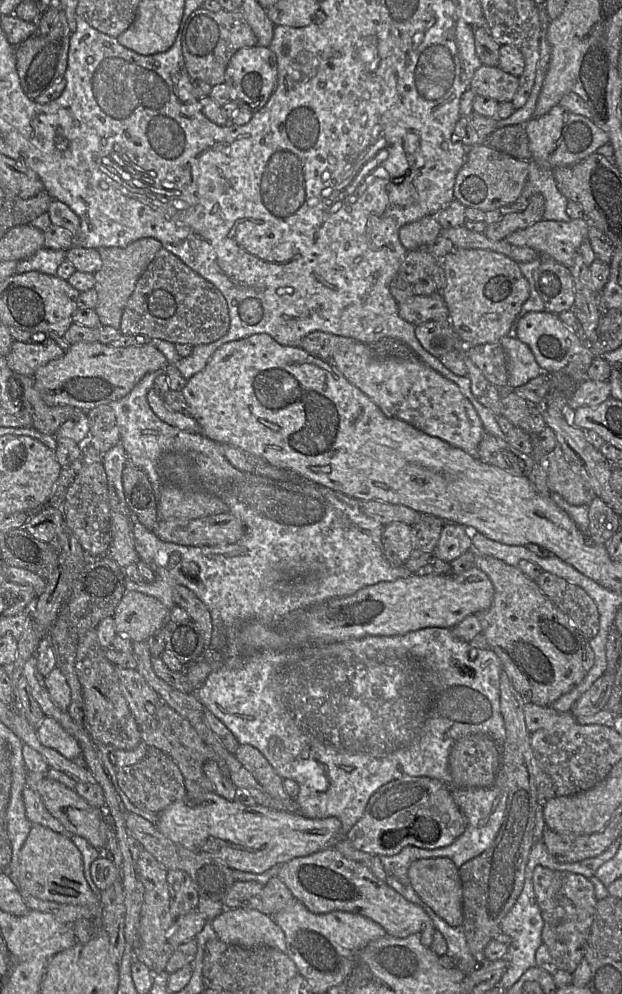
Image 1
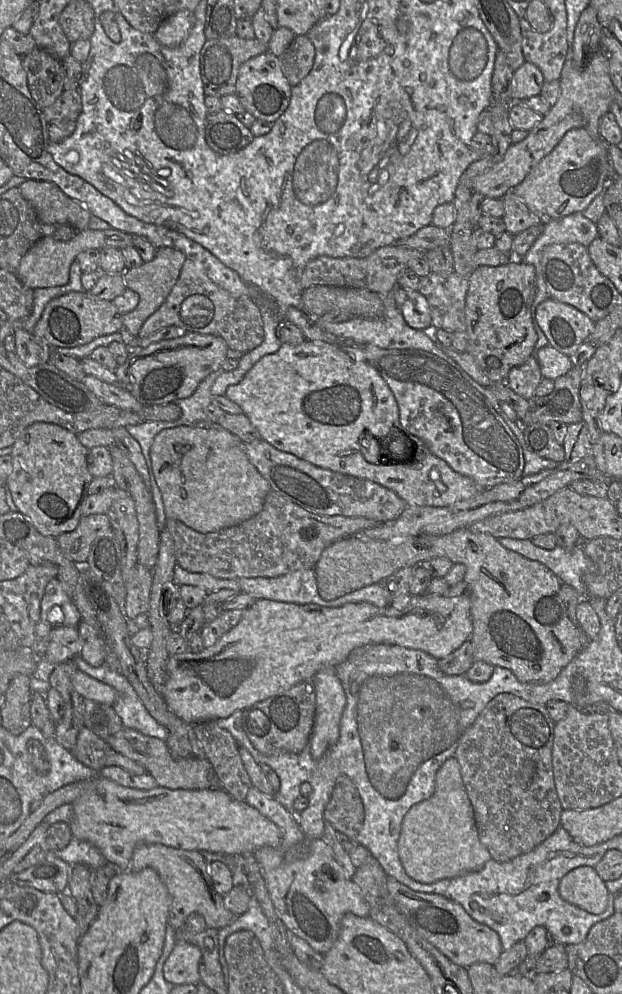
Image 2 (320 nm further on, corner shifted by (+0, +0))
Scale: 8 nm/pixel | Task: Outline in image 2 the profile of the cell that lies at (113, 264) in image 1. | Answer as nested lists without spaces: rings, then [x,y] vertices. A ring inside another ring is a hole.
[[[160,247],[157,248],[155,257],[151,261],[124,271],[123,277],[127,288],[139,295],[137,307],[124,315],[124,328],[128,332],[138,335],[147,318],[163,304],[176,284],[185,260],[186,255],[182,251],[170,247]]]

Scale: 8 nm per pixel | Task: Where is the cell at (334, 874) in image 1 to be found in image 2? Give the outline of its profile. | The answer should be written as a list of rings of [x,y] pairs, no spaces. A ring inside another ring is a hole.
[[[388,877],[387,888],[411,927],[451,962],[466,969],[476,963],[494,965],[499,959],[503,952],[499,935],[471,918],[457,902],[435,893],[414,891],[393,877]]]

